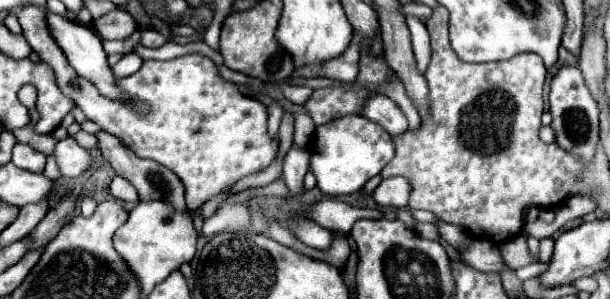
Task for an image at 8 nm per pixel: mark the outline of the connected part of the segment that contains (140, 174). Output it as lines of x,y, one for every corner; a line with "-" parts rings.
98,133
98,145
102,149
102,155
110,161
110,165
114,167
116,175
126,177
138,191
140,201
166,201
170,203
176,211
186,211
186,201
184,201
184,185
180,183
180,179
166,167
162,167
160,163
152,161
152,159
142,159
138,157
134,151
126,149
126,145
122,145
114,135
110,133

